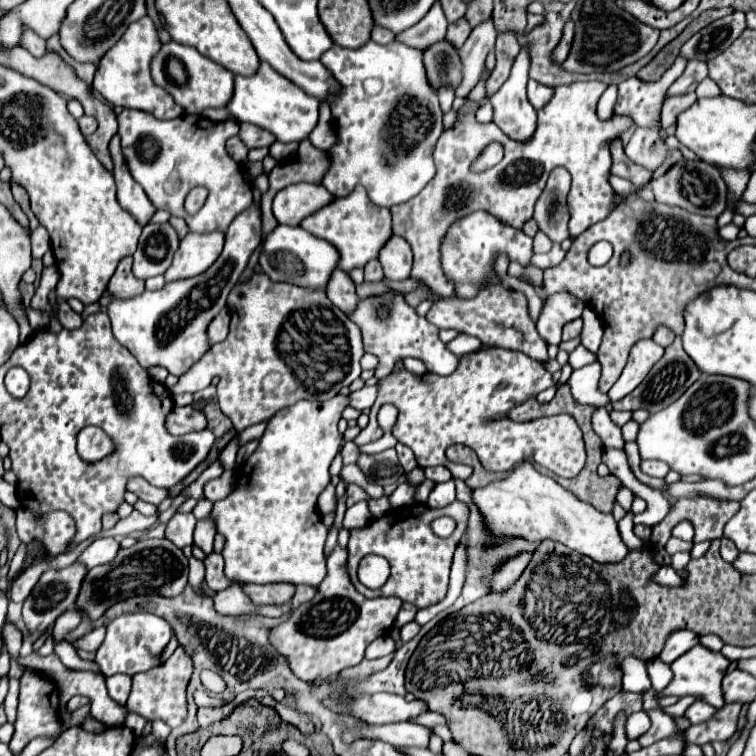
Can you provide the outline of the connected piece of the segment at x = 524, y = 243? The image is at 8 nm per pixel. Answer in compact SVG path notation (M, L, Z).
M477 210L465 218L455 220L441 240L443 274L455 284L455 296L469 300L483 288L501 284L501 278L495 272L495 262L501 254L507 254L509 262L519 260L519 264L527 266L533 258L533 238L529 238L523 230L501 222L485 210Z

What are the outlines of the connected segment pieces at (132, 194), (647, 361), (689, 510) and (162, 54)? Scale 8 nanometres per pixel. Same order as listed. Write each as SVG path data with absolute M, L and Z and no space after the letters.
M115 134L111 138L109 144L113 162L115 162L115 182L117 182L117 202L123 210L127 210L141 226L145 226L149 222L149 218L155 214L155 208L151 208L151 202L147 200L147 194L143 192L143 188L139 188L139 184L131 178L131 172L127 168L125 156L121 152L121 138L119 134Z
M643 338L643 340L635 342L633 348L631 348L631 354L629 354L629 362L627 362L621 378L609 390L611 402L615 402L623 396L627 396L629 392L633 392L635 386L639 386L643 382L643 378L649 374L649 370L653 368L653 364L661 356L663 356L663 348L659 344L655 344L651 338Z
M679 498L675 506L671 506L669 516L683 516L693 522L695 528L695 538L693 542L703 542L703 540L715 540L723 536L723 528L731 516L735 516L739 510L739 502L721 502L721 500L691 500L691 498Z
M177 42L163 44L155 60L151 62L151 76L155 84L165 88L173 96L173 100L185 108L187 114L201 114L207 108L225 108L233 98L235 74L221 64L205 58L195 48Z

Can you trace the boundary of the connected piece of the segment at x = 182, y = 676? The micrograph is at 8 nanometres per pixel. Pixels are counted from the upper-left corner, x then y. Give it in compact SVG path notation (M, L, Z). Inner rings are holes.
M177 648L173 652L173 656L167 662L163 662L161 666L133 676L133 688L131 688L131 694L127 700L127 708L145 718L159 718L165 724L169 724L169 728L181 726L187 718L185 692L187 692L191 674L193 674L193 658L183 648Z

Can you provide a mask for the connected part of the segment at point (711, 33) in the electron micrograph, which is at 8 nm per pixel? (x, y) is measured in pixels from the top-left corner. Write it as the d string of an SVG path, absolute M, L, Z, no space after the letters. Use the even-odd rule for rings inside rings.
M733 12L731 16L719 18L705 26L703 30L695 32L681 48L679 56L685 60L701 60L709 62L713 60L719 52L727 50L731 42L745 30L745 14L743 12Z

